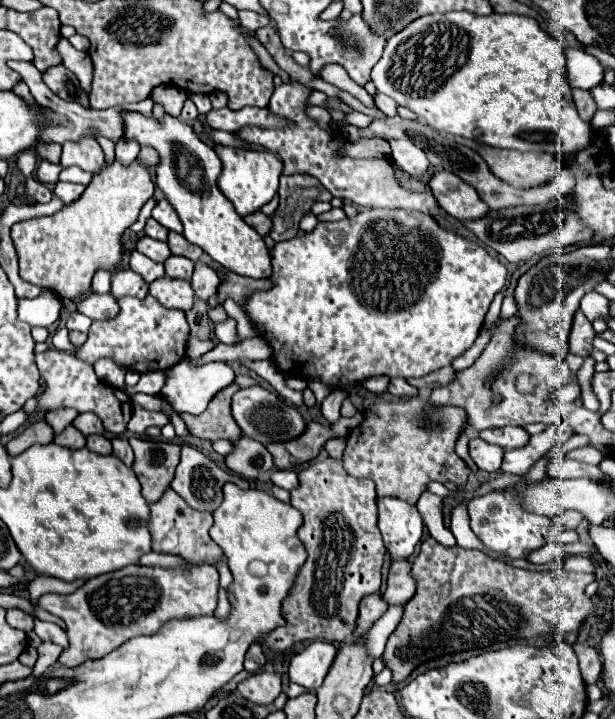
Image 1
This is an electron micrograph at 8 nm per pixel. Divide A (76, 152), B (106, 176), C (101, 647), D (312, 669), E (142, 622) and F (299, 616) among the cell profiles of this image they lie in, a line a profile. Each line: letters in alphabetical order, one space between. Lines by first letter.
A
B
C E
D
F

